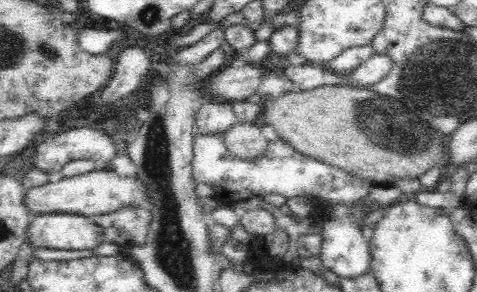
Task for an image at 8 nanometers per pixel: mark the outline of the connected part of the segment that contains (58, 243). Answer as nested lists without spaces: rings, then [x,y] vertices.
[[[70,213],[37,216],[26,229],[26,242],[36,249],[91,250],[102,236],[102,229],[91,219]]]

